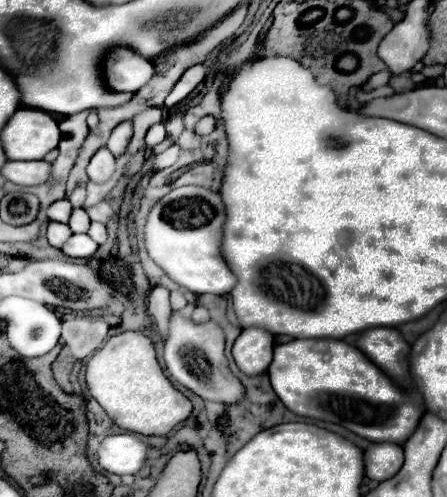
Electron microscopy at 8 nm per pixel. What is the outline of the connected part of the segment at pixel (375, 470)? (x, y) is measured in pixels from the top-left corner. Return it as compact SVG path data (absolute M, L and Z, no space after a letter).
M374 443L370 449L364 453L364 463L366 463L366 475L376 481L386 481L396 471L400 471L404 463L404 451L400 445L394 443Z

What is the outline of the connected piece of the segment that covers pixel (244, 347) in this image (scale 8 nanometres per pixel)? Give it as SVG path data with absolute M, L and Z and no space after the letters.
M260 327L244 329L232 347L234 361L246 375L264 373L272 361L272 351L274 351L274 335Z

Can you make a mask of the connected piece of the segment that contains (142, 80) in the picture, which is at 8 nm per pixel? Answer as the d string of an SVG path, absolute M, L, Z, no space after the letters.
M116 47L106 61L106 79L114 91L136 93L154 75L154 65L130 47Z

